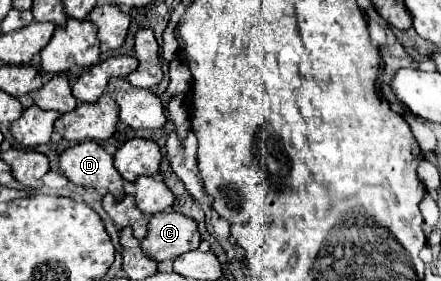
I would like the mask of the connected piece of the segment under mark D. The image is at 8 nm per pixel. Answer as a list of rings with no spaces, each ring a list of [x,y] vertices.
[[[95,141],[69,147],[59,157],[61,173],[79,187],[107,189],[115,199],[123,199],[123,179],[113,167],[113,157]]]

